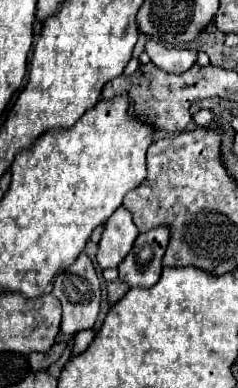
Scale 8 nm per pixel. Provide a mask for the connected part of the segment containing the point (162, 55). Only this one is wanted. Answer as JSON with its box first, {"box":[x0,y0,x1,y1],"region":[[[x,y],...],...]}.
{"box":[145,38,197,74],"region":[[[151,38],[145,44],[145,52],[149,54],[151,62],[157,68],[171,74],[181,74],[189,70],[195,64],[195,56],[197,56],[197,50],[173,50],[173,48],[169,50]]]}

